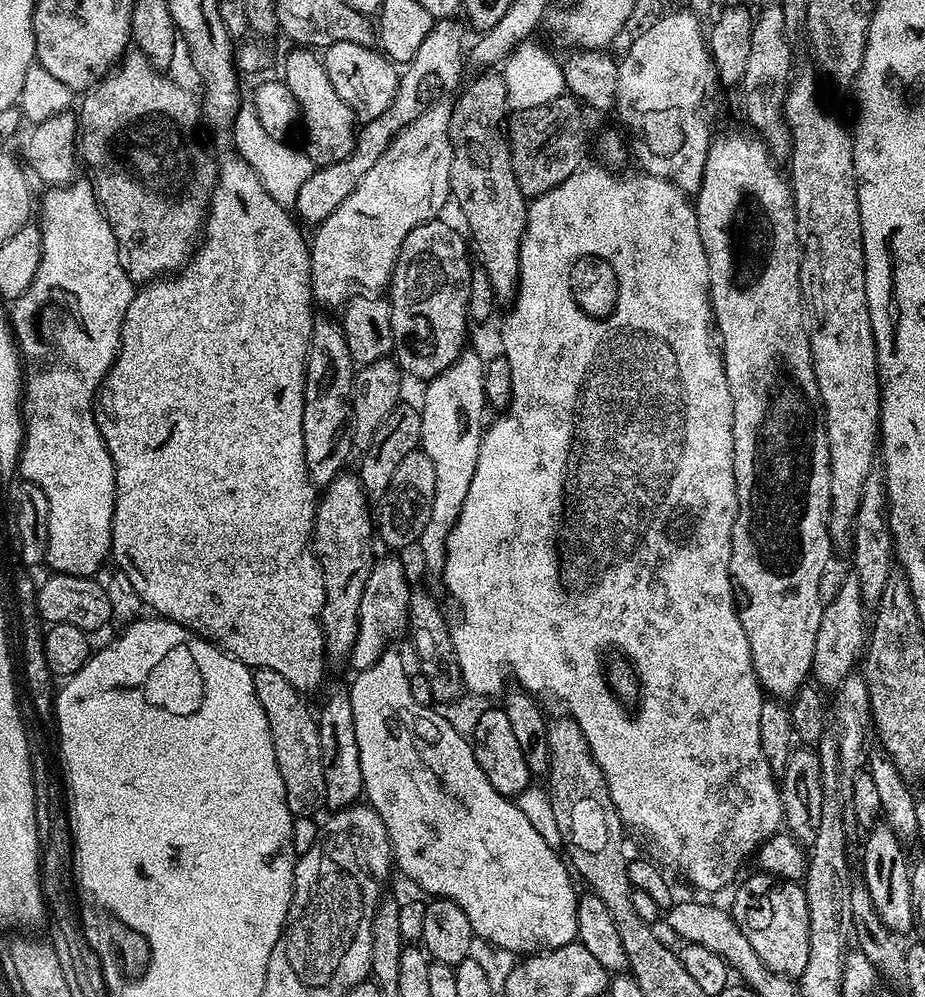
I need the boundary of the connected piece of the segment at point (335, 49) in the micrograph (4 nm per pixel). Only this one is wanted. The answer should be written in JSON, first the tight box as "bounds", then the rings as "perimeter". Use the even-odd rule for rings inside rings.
{"bounds":[323,42,400,122],"perimeter":[[[334,42],[323,49],[324,69],[334,86],[334,94],[350,106],[357,121],[367,122],[386,114],[390,102],[400,85],[400,72],[397,65],[375,47],[358,46],[358,42]]]}

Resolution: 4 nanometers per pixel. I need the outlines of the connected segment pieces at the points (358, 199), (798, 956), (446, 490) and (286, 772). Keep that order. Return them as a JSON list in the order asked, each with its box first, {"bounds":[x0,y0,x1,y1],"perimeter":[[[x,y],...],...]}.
[{"bounds":[310,98,452,309],"perimeter":[[[441,98],[436,103],[431,104],[423,115],[419,116],[411,126],[409,126],[402,134],[398,136],[386,150],[386,154],[382,154],[382,158],[378,158],[378,162],[374,162],[374,166],[370,166],[366,178],[362,178],[362,182],[358,182],[358,186],[354,186],[354,194],[350,194],[350,198],[346,198],[346,202],[342,202],[342,206],[338,206],[338,210],[334,210],[334,214],[327,216],[324,221],[315,229],[316,237],[311,237],[310,251],[312,253],[312,295],[315,303],[329,304],[330,307],[339,309],[342,304],[342,298],[349,295],[351,284],[361,284],[364,290],[384,290],[389,287],[392,271],[396,268],[396,259],[402,250],[402,242],[406,242],[406,234],[410,234],[410,230],[414,230],[414,226],[422,226],[427,220],[437,219],[441,215],[440,212],[444,208],[444,203],[449,203],[452,187],[450,186],[450,170],[452,169],[452,104],[447,99]]]},{"bounds":[730,871,810,978],"perimeter":[[[762,871],[755,875],[739,881],[740,889],[730,903],[731,911],[758,958],[772,972],[798,978],[806,970],[806,958],[810,958],[810,914],[804,889],[794,880],[782,880]]]},{"bounds":[418,350,486,574],"perimeter":[[[474,350],[461,352],[448,369],[427,381],[424,404],[419,405],[422,422],[420,448],[434,464],[434,502],[426,530],[422,530],[420,535],[418,549],[424,555],[425,566],[436,574],[443,573],[444,549],[448,547],[448,536],[460,516],[462,502],[466,502],[466,490],[470,490],[480,453],[480,441],[486,431],[485,365],[485,360]]]},{"bounds":[254,669,326,817],"perimeter":[[[255,669],[254,690],[258,694],[258,702],[262,702],[262,710],[266,710],[266,722],[270,722],[270,734],[274,742],[274,758],[278,758],[278,774],[282,774],[282,786],[286,786],[286,806],[292,811],[293,817],[312,816],[319,808],[325,807],[326,778],[324,777],[324,763],[322,762],[322,746],[318,742],[320,725],[317,717],[308,709],[305,697],[278,670]]]}]

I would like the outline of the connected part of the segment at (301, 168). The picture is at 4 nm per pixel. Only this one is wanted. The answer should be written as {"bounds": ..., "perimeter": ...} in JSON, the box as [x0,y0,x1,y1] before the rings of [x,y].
{"bounds":[230,106,314,209],"perimeter":[[[241,106],[236,111],[235,120],[232,123],[230,140],[236,143],[235,151],[246,163],[262,178],[262,186],[266,186],[266,194],[274,198],[283,208],[291,209],[298,198],[298,192],[306,183],[306,178],[314,171],[312,159],[307,151],[291,148],[288,142],[281,137],[266,134],[262,130],[262,122],[258,122],[258,116],[254,114],[250,106]]]}

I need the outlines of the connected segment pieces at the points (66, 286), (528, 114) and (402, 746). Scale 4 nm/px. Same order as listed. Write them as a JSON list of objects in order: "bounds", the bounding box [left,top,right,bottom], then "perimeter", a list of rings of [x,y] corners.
[{"bounds":[10,178,134,578],"perimeter":[[[80,178],[73,179],[71,183],[63,186],[52,186],[47,189],[48,193],[38,200],[38,227],[40,230],[40,261],[38,270],[34,274],[34,282],[22,294],[10,308],[11,329],[15,335],[19,354],[23,364],[23,451],[20,453],[18,472],[27,483],[38,486],[42,494],[46,494],[48,503],[48,554],[47,563],[53,564],[57,573],[66,576],[87,576],[89,578],[97,575],[96,571],[104,564],[104,559],[109,559],[112,550],[112,515],[116,505],[116,467],[104,445],[102,434],[96,425],[96,414],[94,405],[96,394],[100,390],[100,384],[107,376],[113,364],[116,363],[116,353],[120,350],[120,331],[126,310],[130,306],[134,295],[132,279],[126,274],[126,270],[120,261],[118,254],[118,242],[112,233],[112,227],[104,211],[100,208],[100,202],[96,198],[96,189],[91,183],[88,184]]]},{"bounds":[507,94,590,198],"perimeter":[[[565,94],[542,106],[519,109],[513,115],[516,117],[507,121],[514,178],[525,198],[535,198],[554,190],[554,186],[566,182],[566,178],[585,163],[584,155],[588,148],[590,152],[590,140],[588,144],[588,124],[584,121],[583,111],[580,100]]]},{"bounds":[350,650,578,954],"perimeter":[[[395,650],[384,652],[370,666],[370,670],[356,672],[356,681],[350,684],[350,695],[354,706],[354,734],[358,734],[358,758],[362,762],[362,782],[364,783],[364,796],[367,803],[382,818],[386,826],[388,842],[392,846],[392,858],[397,869],[401,868],[418,887],[432,898],[453,900],[470,918],[473,933],[481,940],[488,940],[517,954],[535,954],[549,948],[560,948],[571,944],[577,939],[577,902],[578,892],[572,886],[572,874],[567,863],[558,856],[557,849],[548,844],[548,837],[532,825],[532,820],[509,797],[498,794],[494,786],[490,786],[490,778],[482,774],[482,766],[478,766],[478,758],[474,754],[469,737],[464,736],[443,716],[435,712],[435,707],[418,702],[414,694],[410,694],[412,676],[404,665],[404,660]]]}]

